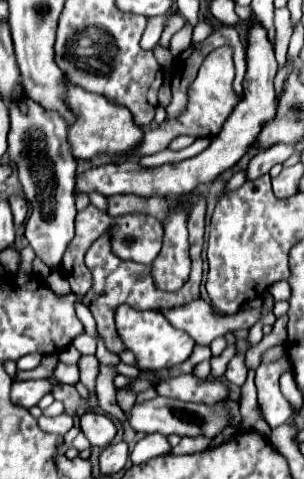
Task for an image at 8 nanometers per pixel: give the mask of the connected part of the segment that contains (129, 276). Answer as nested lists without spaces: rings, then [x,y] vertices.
[[[194,191],[190,195],[192,211],[188,217],[188,231],[190,231],[190,259],[192,259],[192,273],[188,283],[176,291],[176,293],[164,293],[156,289],[152,277],[150,277],[150,265],[140,265],[134,261],[122,261],[116,255],[110,253],[110,239],[100,237],[86,253],[86,265],[94,275],[94,285],[92,289],[82,297],[82,303],[90,309],[92,305],[92,315],[96,319],[96,331],[104,339],[104,345],[112,353],[122,353],[126,351],[122,339],[116,333],[116,323],[114,323],[114,313],[120,303],[126,303],[134,309],[174,309],[180,305],[186,305],[188,301],[194,301],[200,297],[200,281],[202,281],[202,241],[204,241],[204,213],[206,213],[206,199],[202,197],[200,191]]]

